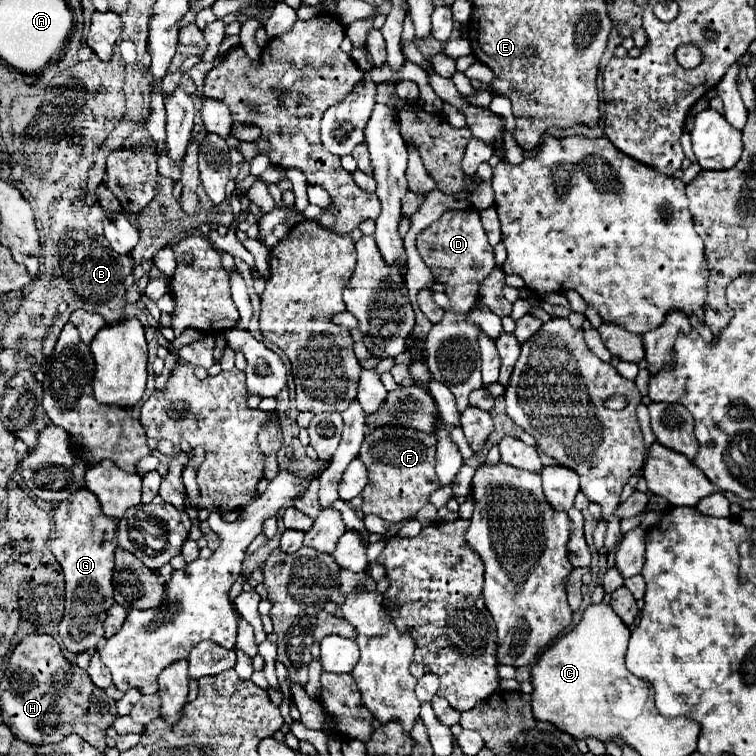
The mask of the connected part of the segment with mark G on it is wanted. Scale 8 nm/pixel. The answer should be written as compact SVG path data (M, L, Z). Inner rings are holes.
M78 489L72 497L60 501L60 505L56 507L54 513L54 539L50 541L50 549L54 553L54 557L58 559L58 563L62 565L64 577L66 577L66 609L64 609L64 617L58 625L58 637L60 643L72 653L84 653L84 651L92 651L96 649L96 645L104 639L104 617L108 613L108 609L114 605L112 601L112 571L114 571L114 557L112 553L116 551L114 545L114 535L116 535L116 523L110 517L104 517L104 513L100 513L100 503L96 501L96 495L90 493L88 489Z

